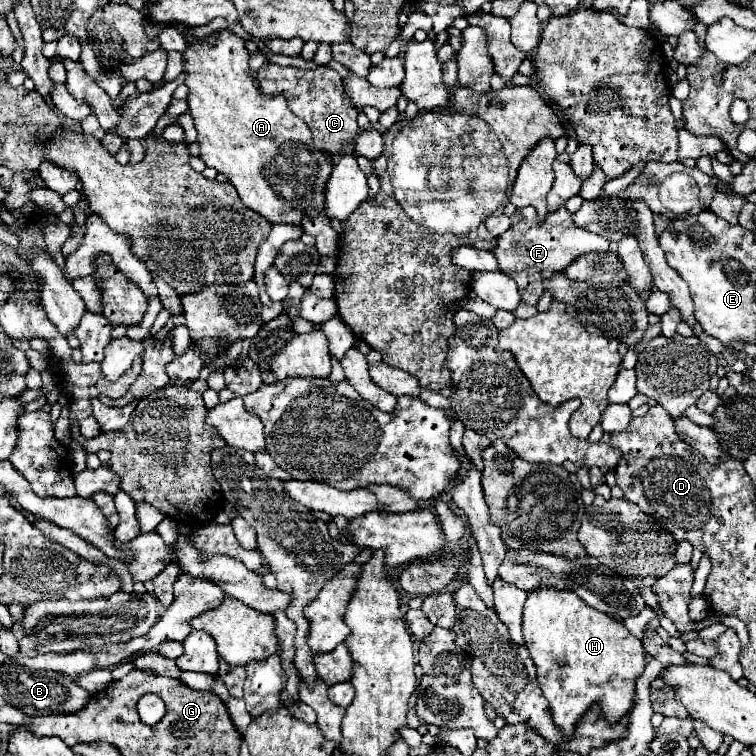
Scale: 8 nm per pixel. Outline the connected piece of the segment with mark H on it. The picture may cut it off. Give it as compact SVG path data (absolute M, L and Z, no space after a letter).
M542 587L528 593L522 613L522 633L538 671L538 685L550 703L554 725L562 731L564 739L572 739L578 719L594 703L600 703L602 715L608 723L618 723L622 717L630 715L636 701L636 681L644 673L646 653L642 641L630 635L622 621L588 607L584 601L580 601L580 597L572 595L572 591Z

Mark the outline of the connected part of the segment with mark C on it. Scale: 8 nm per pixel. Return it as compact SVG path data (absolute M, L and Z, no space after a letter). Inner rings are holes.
M268 63L264 69L256 75L260 89L264 95L274 97L276 93L284 95L288 101L288 107L310 127L314 145L326 153L330 153L334 159L340 157L342 149L348 147L356 135L358 135L358 109L350 105L345 93L344 85L339 73L335 70L319 67L315 70L303 70L298 67L280 67L274 63ZM316 95L324 97L316 97Z

